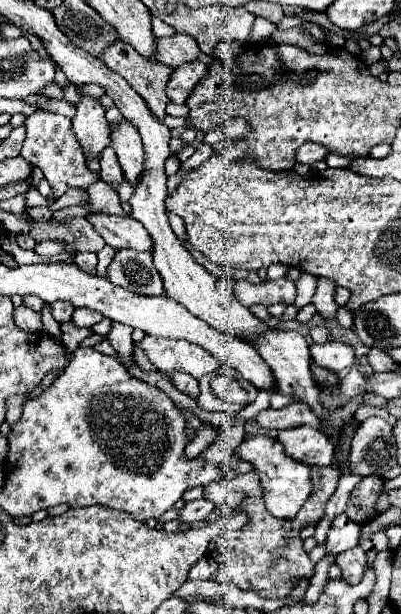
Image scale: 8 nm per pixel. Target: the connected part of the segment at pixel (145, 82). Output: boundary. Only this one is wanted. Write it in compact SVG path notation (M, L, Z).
M119 41L107 47L103 63L115 73L123 75L127 83L147 101L149 109L159 119L165 117L165 105L169 101L165 89L173 73L171 65L163 65L157 61L143 61L139 53L135 53L129 45L123 45Z

